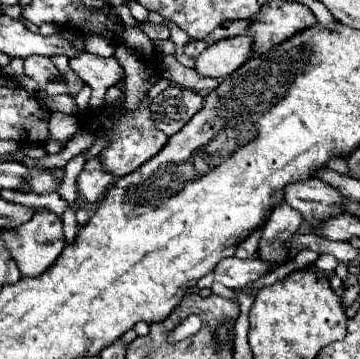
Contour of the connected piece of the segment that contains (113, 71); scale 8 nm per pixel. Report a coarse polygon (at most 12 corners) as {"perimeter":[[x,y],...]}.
{"perimeter":[[88,51],[72,57],[70,69],[92,87],[90,105],[124,75],[114,57]]}

